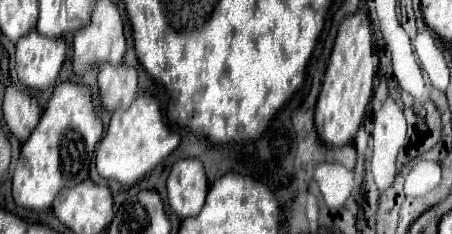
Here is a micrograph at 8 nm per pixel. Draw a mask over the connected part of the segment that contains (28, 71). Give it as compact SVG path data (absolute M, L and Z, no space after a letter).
M31 30L17 42L17 76L27 88L53 86L65 60L65 38L47 38Z

